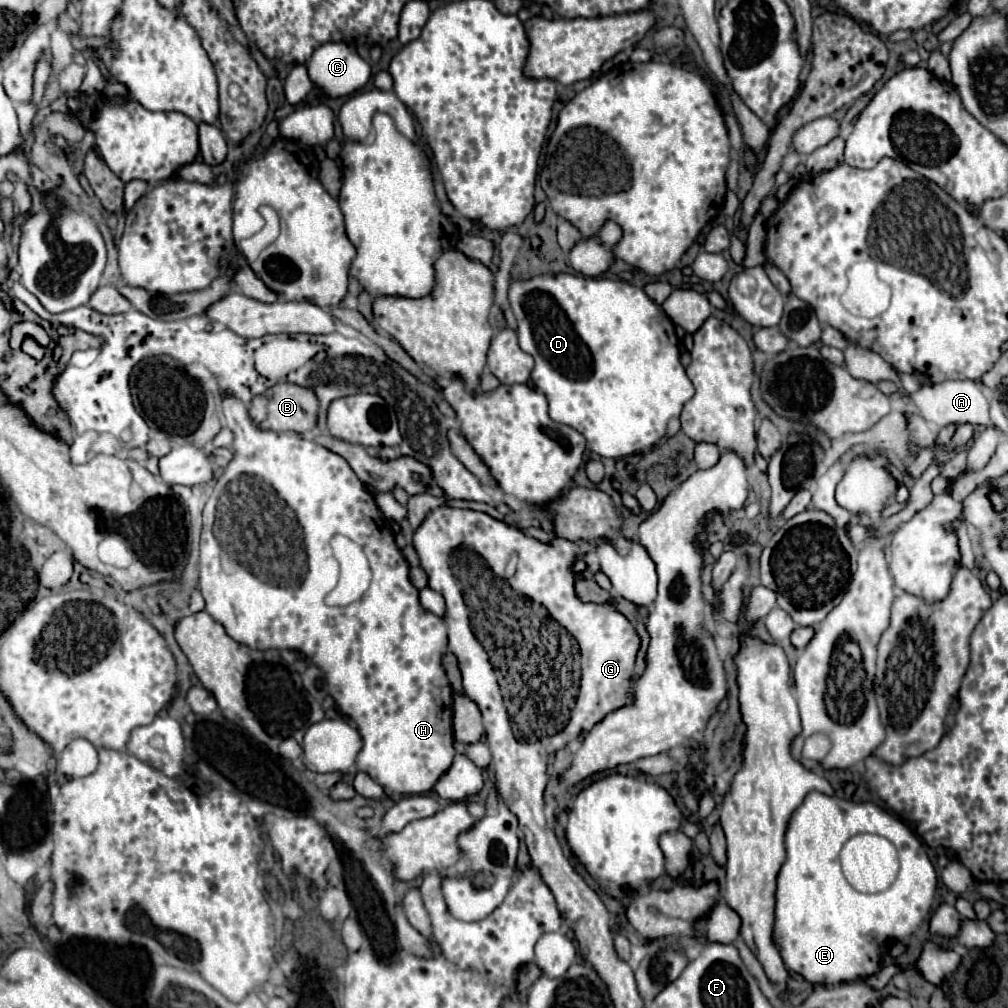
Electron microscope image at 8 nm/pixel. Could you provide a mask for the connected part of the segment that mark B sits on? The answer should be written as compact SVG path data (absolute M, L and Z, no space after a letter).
M275 384L267 392L251 400L249 418L261 430L303 434L307 430L313 430L313 426L317 424L317 408L319 408L319 402L315 400L313 392L307 392L307 388L299 388L297 384Z

